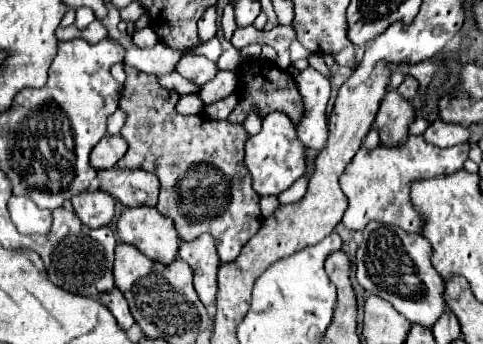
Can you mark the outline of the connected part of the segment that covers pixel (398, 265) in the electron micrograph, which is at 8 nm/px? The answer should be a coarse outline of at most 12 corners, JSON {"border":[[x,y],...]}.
{"border":[[370,222],[356,252],[366,294],[432,328],[448,310],[430,242]]}

